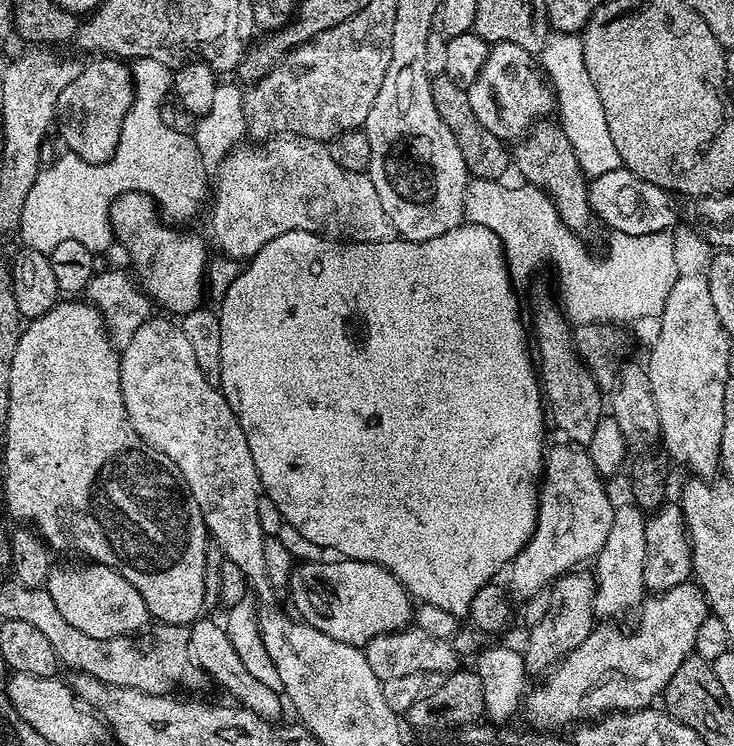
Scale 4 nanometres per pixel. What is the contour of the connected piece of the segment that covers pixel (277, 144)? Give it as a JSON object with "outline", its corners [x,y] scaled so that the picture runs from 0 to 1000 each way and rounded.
{"outline":[[[388,180],[377,182],[364,192],[360,190],[332,190],[319,197],[316,204],[301,217],[297,229],[292,236],[292,252],[294,247],[294,259],[287,259],[286,273],[289,268],[289,280],[283,284],[283,311],[289,315],[289,322],[296,327],[298,336],[304,342],[316,349],[326,351],[337,351],[351,340],[351,335],[357,335],[357,330],[362,330],[362,324],[368,324],[373,319],[379,319],[391,311],[425,311],[431,316],[443,316],[447,320],[459,324],[486,326],[486,327],[508,327],[512,323],[523,323],[533,320],[538,311],[534,299],[526,292],[526,284],[520,280],[520,271],[516,269],[515,257],[510,253],[510,247],[504,244],[500,232],[469,229],[465,223],[455,217],[455,212],[450,210],[450,204],[443,192],[433,188],[424,188],[416,182],[401,182]]]}

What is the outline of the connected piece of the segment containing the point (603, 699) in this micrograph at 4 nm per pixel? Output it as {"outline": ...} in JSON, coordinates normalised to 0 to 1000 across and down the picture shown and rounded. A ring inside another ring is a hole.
{"outline":[[[941,782],[925,783],[903,796],[888,796],[879,803],[875,814],[871,816],[869,827],[872,826],[872,843],[868,847],[849,847],[845,842],[838,842],[838,835],[817,834],[808,840],[807,849],[798,855],[798,861],[793,861],[793,866],[787,866],[782,871],[777,871],[774,879],[764,882],[763,889],[740,908],[741,917],[736,917],[730,924],[721,926],[717,933],[717,942],[713,945],[711,954],[719,958],[718,968],[726,977],[732,979],[763,979],[767,971],[774,971],[778,965],[783,968],[805,968],[822,960],[824,956],[834,954],[864,954],[873,949],[890,948],[903,934],[910,916],[918,909],[924,895],[929,893],[929,887],[935,887],[937,879],[944,878],[948,871],[948,857],[954,849],[954,840],[959,838],[959,831],[967,824],[965,806],[959,802],[959,795],[952,787],[944,786]]]}

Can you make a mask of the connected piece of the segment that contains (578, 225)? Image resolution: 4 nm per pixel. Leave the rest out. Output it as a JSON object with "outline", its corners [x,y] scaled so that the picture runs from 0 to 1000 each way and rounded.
{"outline":[[[741,158],[725,168],[718,182],[700,198],[700,225],[714,235],[713,240],[730,252],[737,252],[755,271],[764,295],[781,311],[794,312],[794,306],[809,295],[801,269],[798,232],[790,225],[787,212],[778,198],[777,188],[762,165]]]}

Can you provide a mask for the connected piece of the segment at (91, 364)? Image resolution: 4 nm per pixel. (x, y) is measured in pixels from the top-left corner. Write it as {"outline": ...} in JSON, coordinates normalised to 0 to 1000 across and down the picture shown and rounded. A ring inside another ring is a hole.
{"outline":[[[87,399],[75,408],[67,418],[57,421],[50,429],[37,430],[31,436],[27,452],[25,453],[25,469],[19,475],[19,491],[14,491],[14,544],[11,546],[11,564],[5,570],[5,676],[11,680],[11,686],[19,696],[27,697],[34,704],[42,705],[48,712],[54,714],[61,729],[67,736],[76,735],[105,735],[110,740],[110,747],[119,748],[121,752],[132,756],[143,756],[151,761],[157,761],[161,769],[166,769],[166,775],[172,775],[172,780],[177,780],[177,786],[183,786],[183,791],[188,791],[188,796],[193,796],[193,807],[199,807],[202,814],[202,824],[208,832],[219,836],[248,836],[260,839],[264,832],[274,830],[275,822],[279,819],[278,812],[278,771],[281,769],[281,737],[286,728],[283,708],[278,702],[275,689],[270,684],[270,678],[263,673],[262,664],[251,651],[251,642],[245,634],[240,631],[238,625],[232,619],[232,614],[226,614],[213,601],[200,599],[191,583],[183,576],[183,571],[174,564],[172,555],[172,544],[166,534],[166,523],[163,521],[163,472],[159,462],[154,461],[151,450],[147,448],[146,440],[142,437],[142,426],[128,409],[116,405],[109,399]]]}

